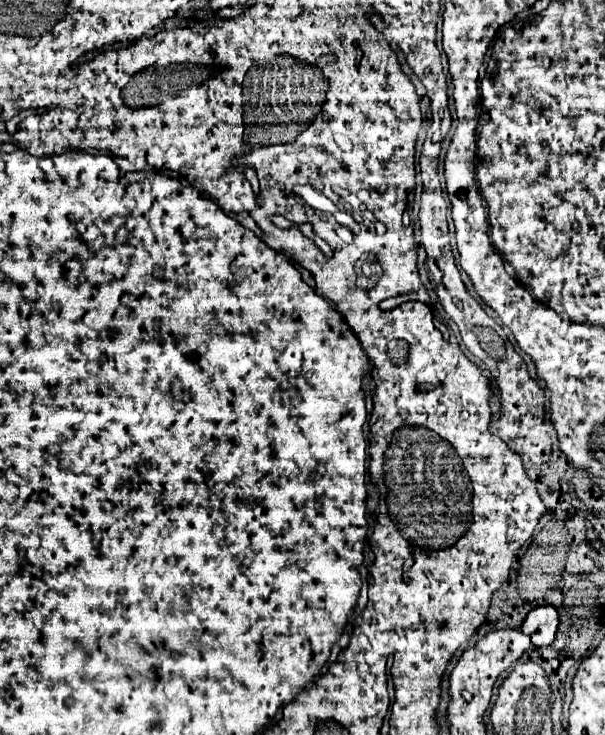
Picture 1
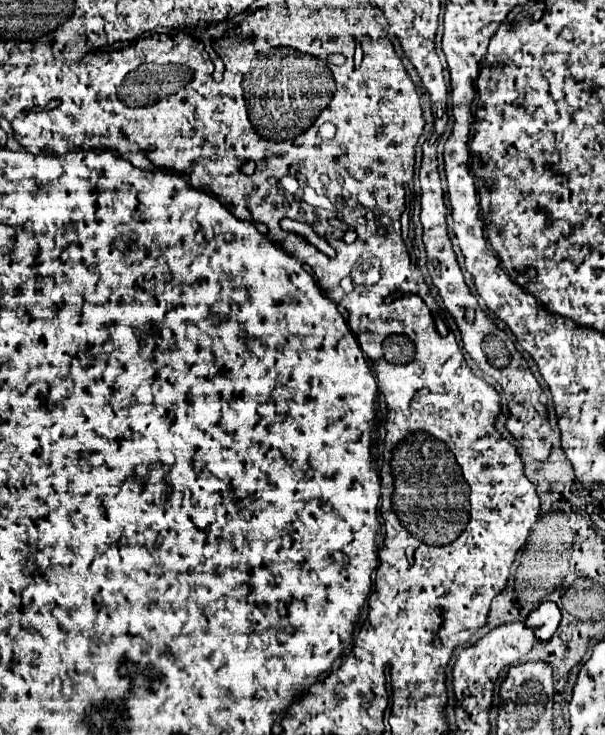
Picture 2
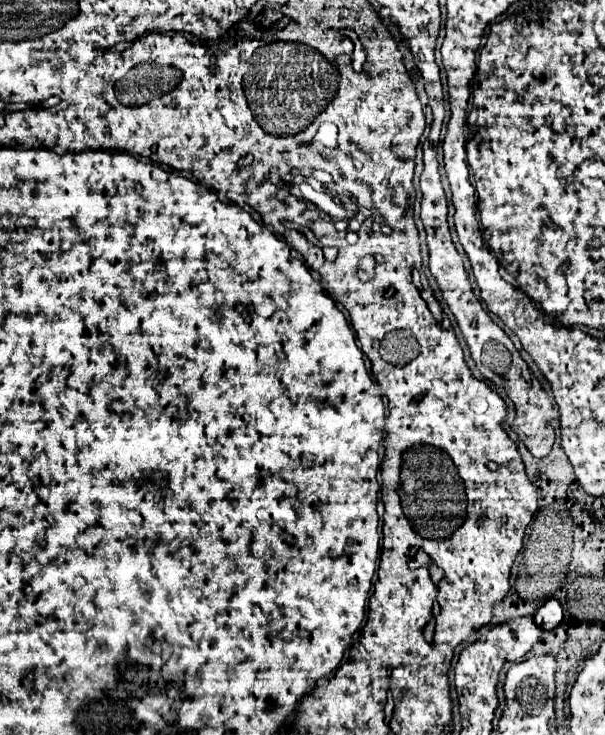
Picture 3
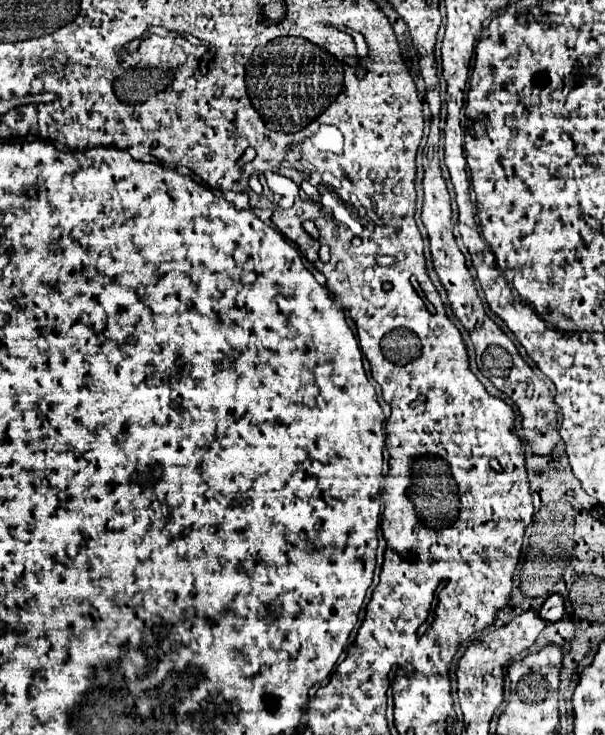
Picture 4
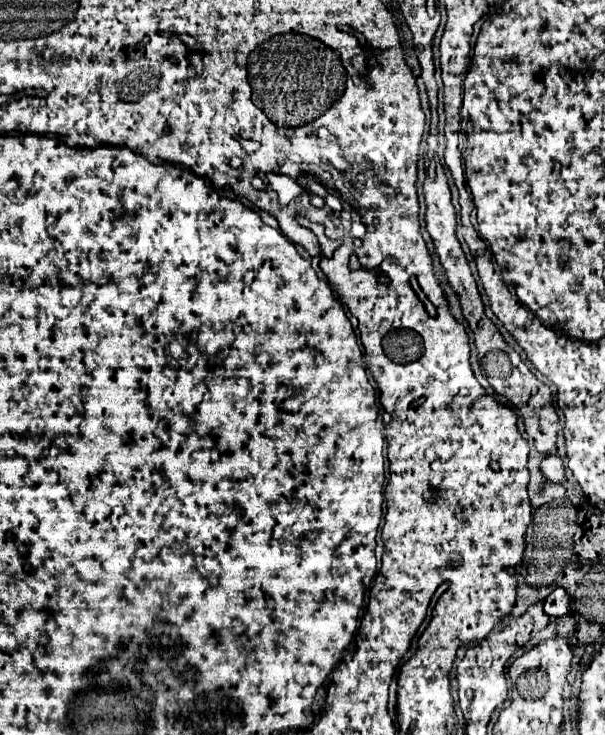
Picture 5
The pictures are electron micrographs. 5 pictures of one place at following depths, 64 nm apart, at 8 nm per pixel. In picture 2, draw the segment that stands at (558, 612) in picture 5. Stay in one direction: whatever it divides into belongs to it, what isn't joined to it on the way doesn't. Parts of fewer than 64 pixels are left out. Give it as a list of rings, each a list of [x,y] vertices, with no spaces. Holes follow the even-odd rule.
[[[544,602],[544,604],[540,604],[538,608],[534,608],[532,612],[530,612],[530,616],[526,618],[526,626],[528,628],[534,628],[534,636],[536,636],[536,640],[540,640],[540,642],[548,642],[552,636],[554,636],[554,632],[556,632],[556,628],[558,628],[558,624],[560,624],[560,610],[558,610],[558,606],[554,604],[554,602]]]

